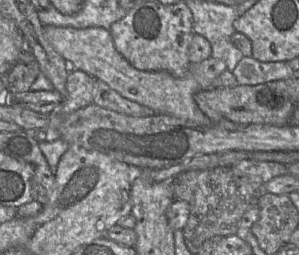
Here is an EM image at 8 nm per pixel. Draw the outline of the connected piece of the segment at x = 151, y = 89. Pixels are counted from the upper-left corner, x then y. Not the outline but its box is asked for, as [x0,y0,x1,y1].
[44,25,244,131]

